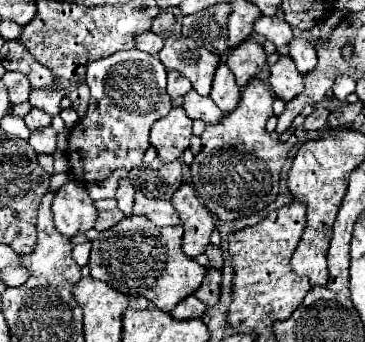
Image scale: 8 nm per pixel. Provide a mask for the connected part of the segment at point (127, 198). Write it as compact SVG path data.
M121 180L119 188L117 188L117 194L115 194L115 200L117 200L117 206L123 210L125 216L131 216L131 210L133 210L133 186L129 180Z

